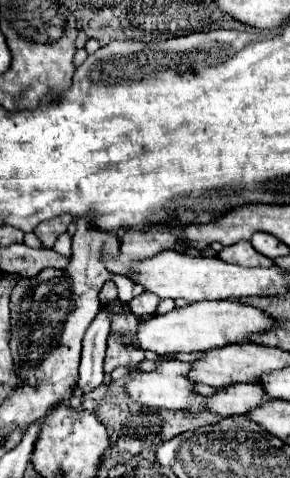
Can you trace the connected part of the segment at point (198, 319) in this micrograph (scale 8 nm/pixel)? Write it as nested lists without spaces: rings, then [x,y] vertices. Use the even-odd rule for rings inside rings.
[[[200,301],[188,307],[176,307],[166,315],[152,315],[138,323],[136,337],[122,337],[124,345],[138,347],[142,351],[154,351],[158,355],[164,353],[192,353],[192,351],[208,351],[214,347],[222,347],[236,341],[246,341],[254,333],[262,333],[270,329],[272,319],[240,301]]]

